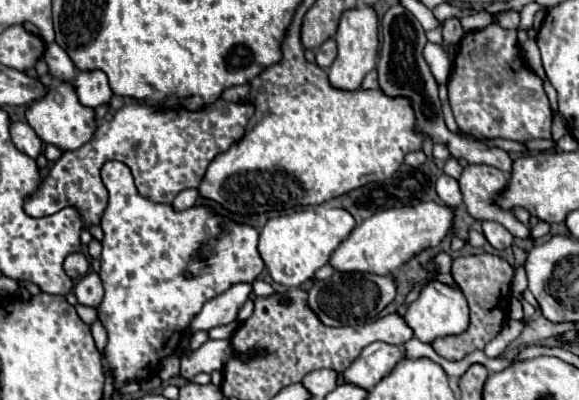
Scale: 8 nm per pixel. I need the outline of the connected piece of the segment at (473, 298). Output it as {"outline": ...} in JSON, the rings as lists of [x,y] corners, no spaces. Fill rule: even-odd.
{"outline":[[[480,254],[480,256],[462,256],[454,258],[452,262],[452,276],[460,284],[464,296],[470,304],[470,328],[460,336],[446,336],[436,338],[432,342],[432,348],[446,360],[462,360],[474,350],[482,350],[504,326],[506,314],[508,314],[508,298],[510,298],[510,284],[512,284],[512,266],[492,254]]]}

